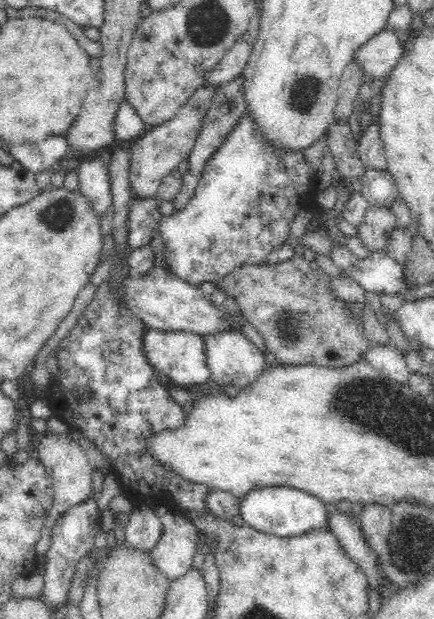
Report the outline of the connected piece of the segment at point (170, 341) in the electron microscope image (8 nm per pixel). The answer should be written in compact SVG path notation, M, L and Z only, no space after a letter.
M149 328L144 336L144 353L157 375L175 384L205 384L210 378L207 344L204 337L185 331Z

